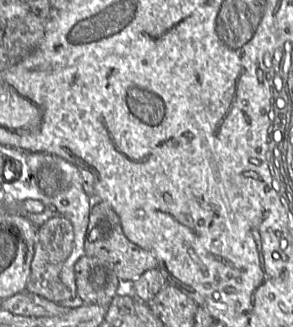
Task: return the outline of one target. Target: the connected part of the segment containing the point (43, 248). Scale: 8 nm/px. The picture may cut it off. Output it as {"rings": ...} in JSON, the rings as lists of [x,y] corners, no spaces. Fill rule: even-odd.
{"rings":[[[54,216],[36,230],[34,256],[31,262],[31,273],[26,291],[45,298],[55,304],[70,299],[70,290],[61,282],[60,271],[72,251],[74,229],[72,223],[63,216]]]}

